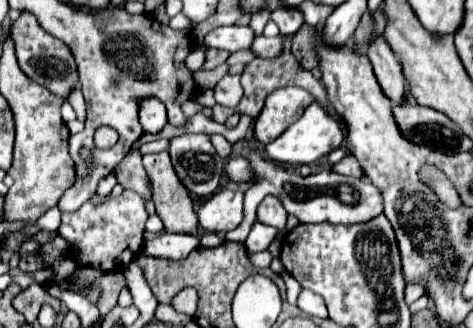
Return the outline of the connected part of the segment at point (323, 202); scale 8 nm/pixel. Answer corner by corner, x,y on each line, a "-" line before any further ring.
250,151
248,161
258,169
258,181
245,192
244,219
234,230
226,233
225,241
244,243
252,229
252,223
256,221
256,207
266,195
274,195
282,201
284,209
290,215
296,215
300,223
332,223
332,225
354,225
354,223
366,223
382,213
382,193
378,195
378,189
368,179
356,179
346,177
336,171
324,169
318,173
312,173
308,177
288,173
286,169
280,169
276,165
270,165
270,161
262,161
260,151

